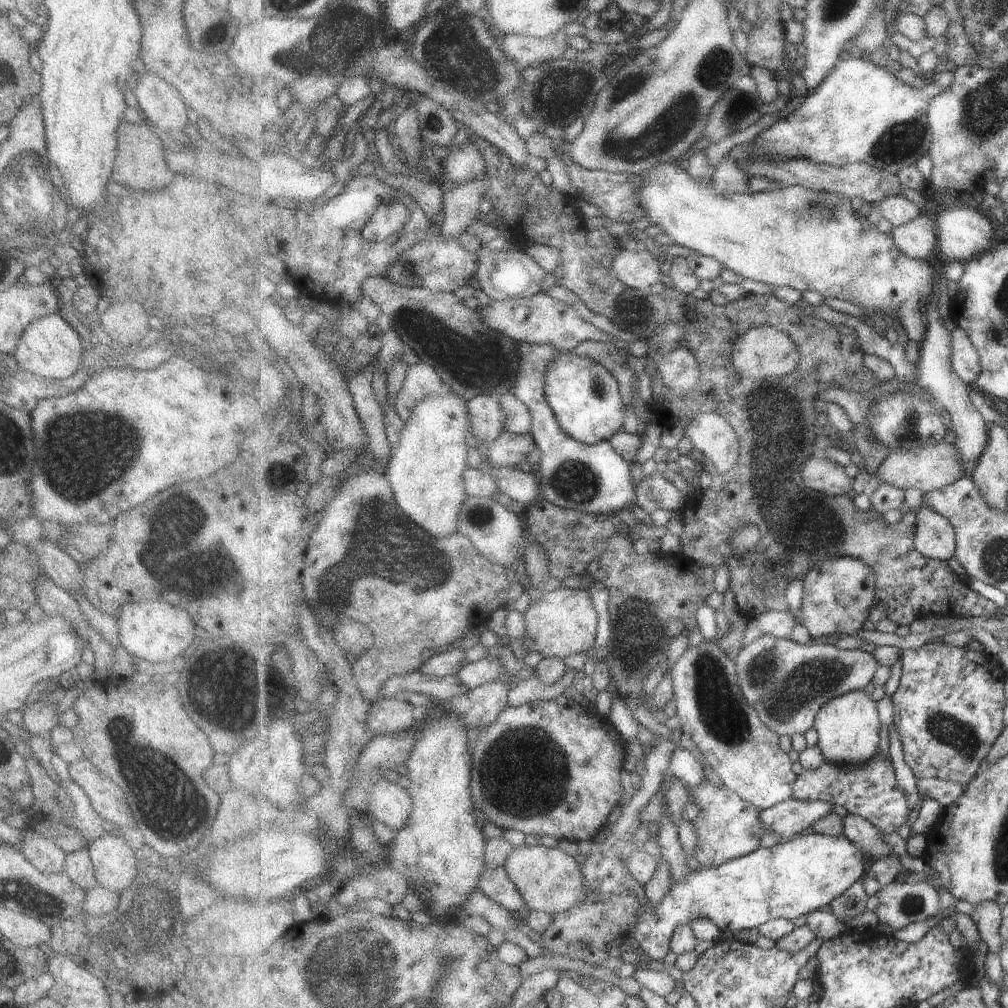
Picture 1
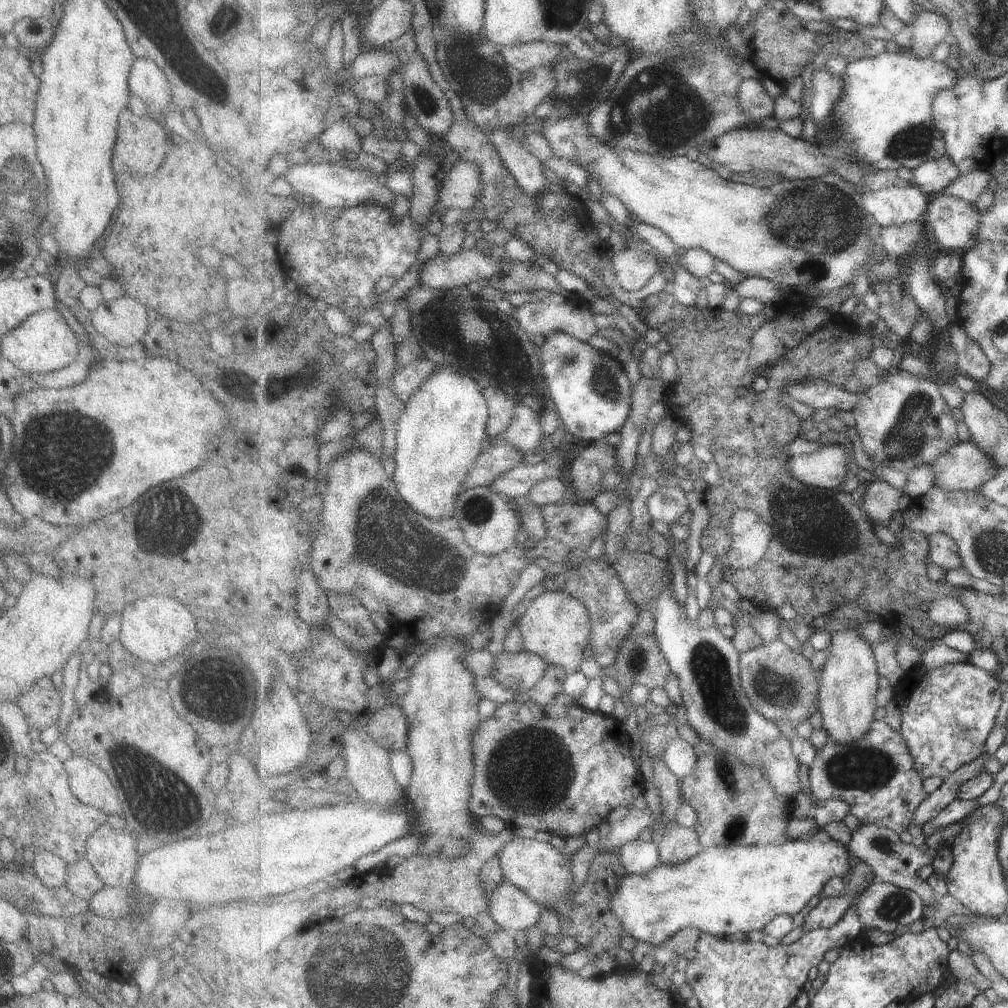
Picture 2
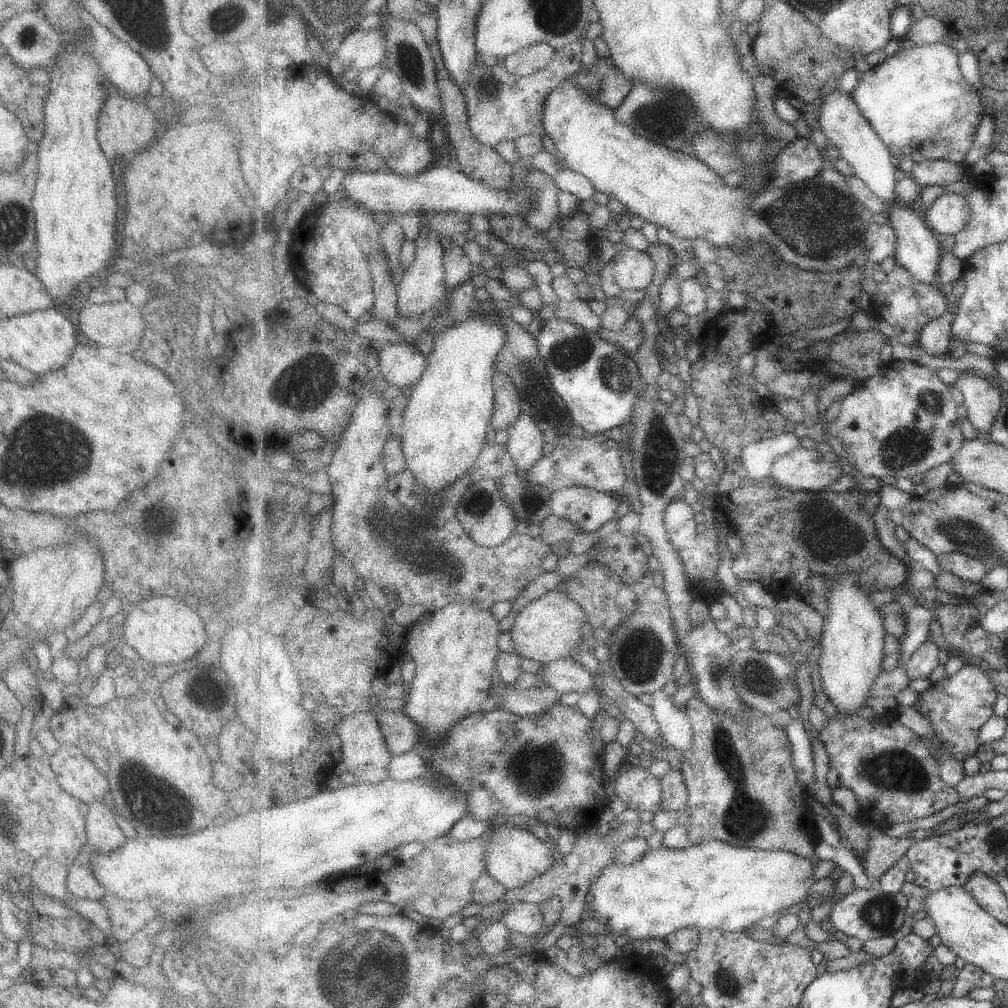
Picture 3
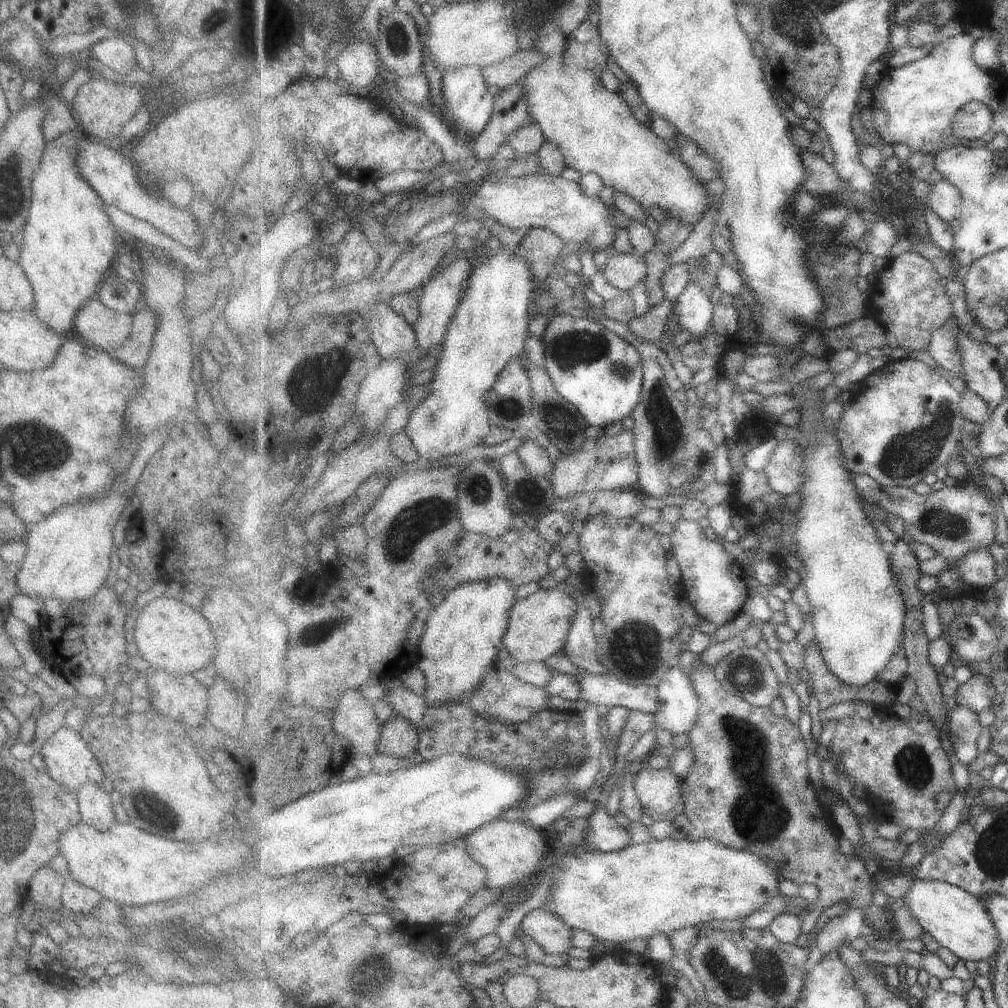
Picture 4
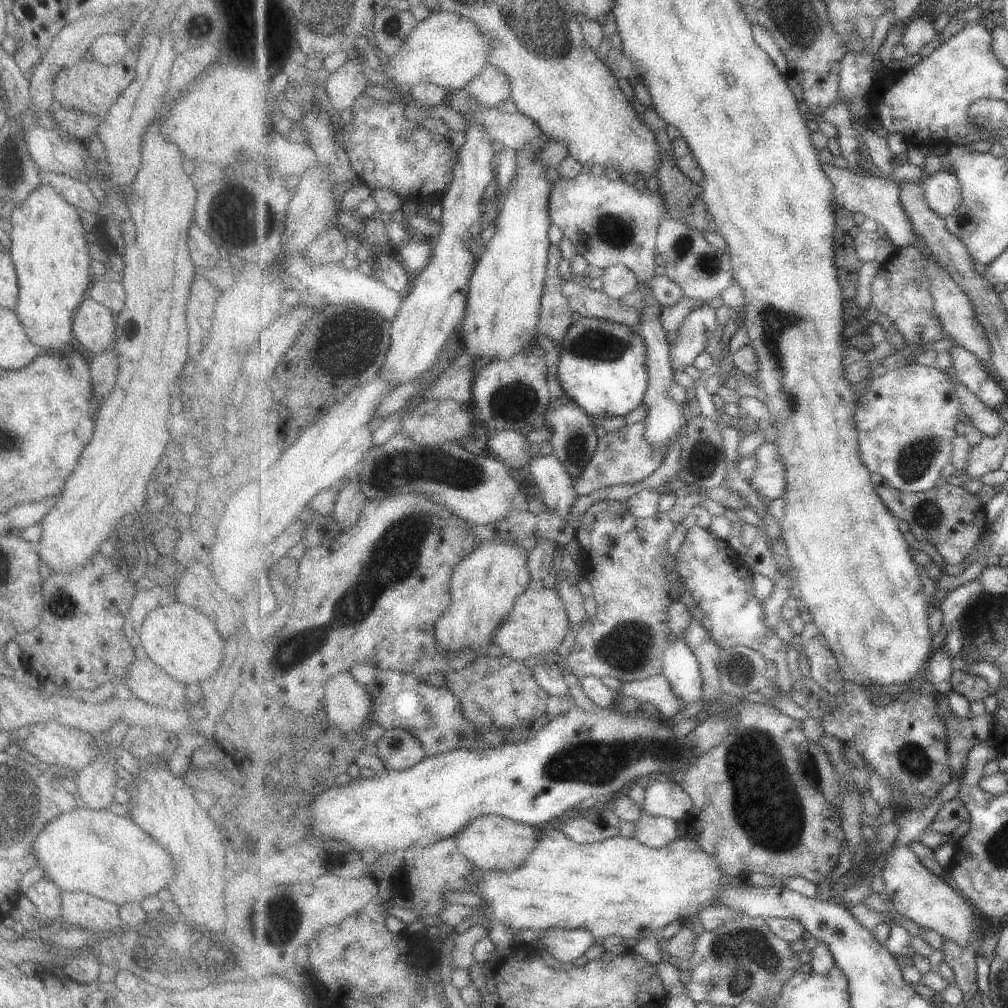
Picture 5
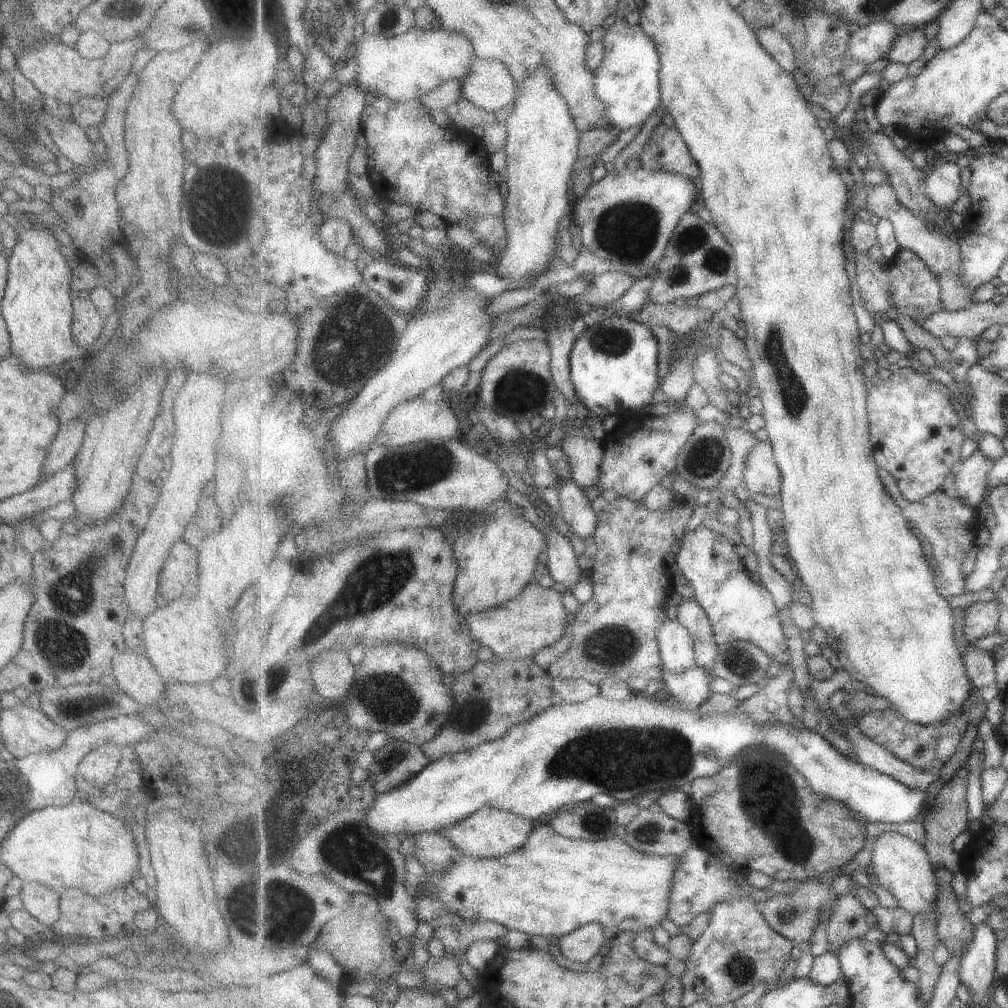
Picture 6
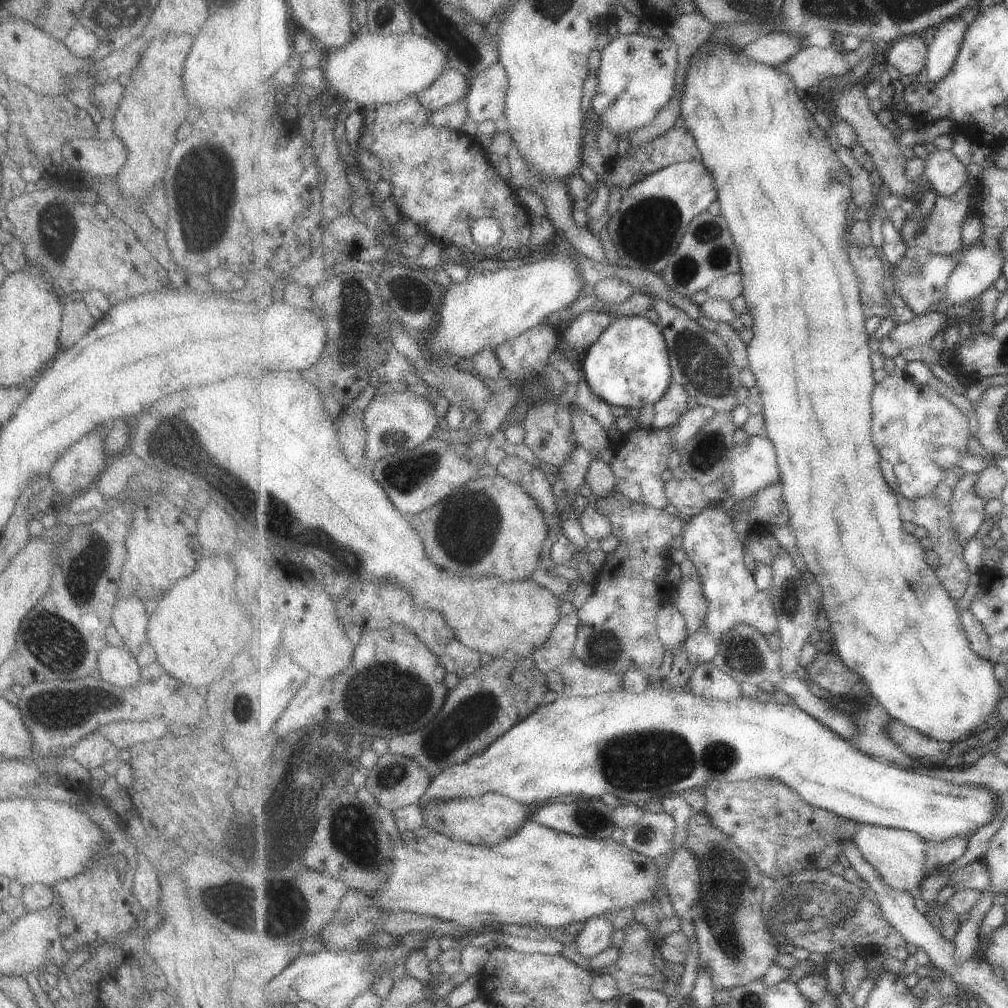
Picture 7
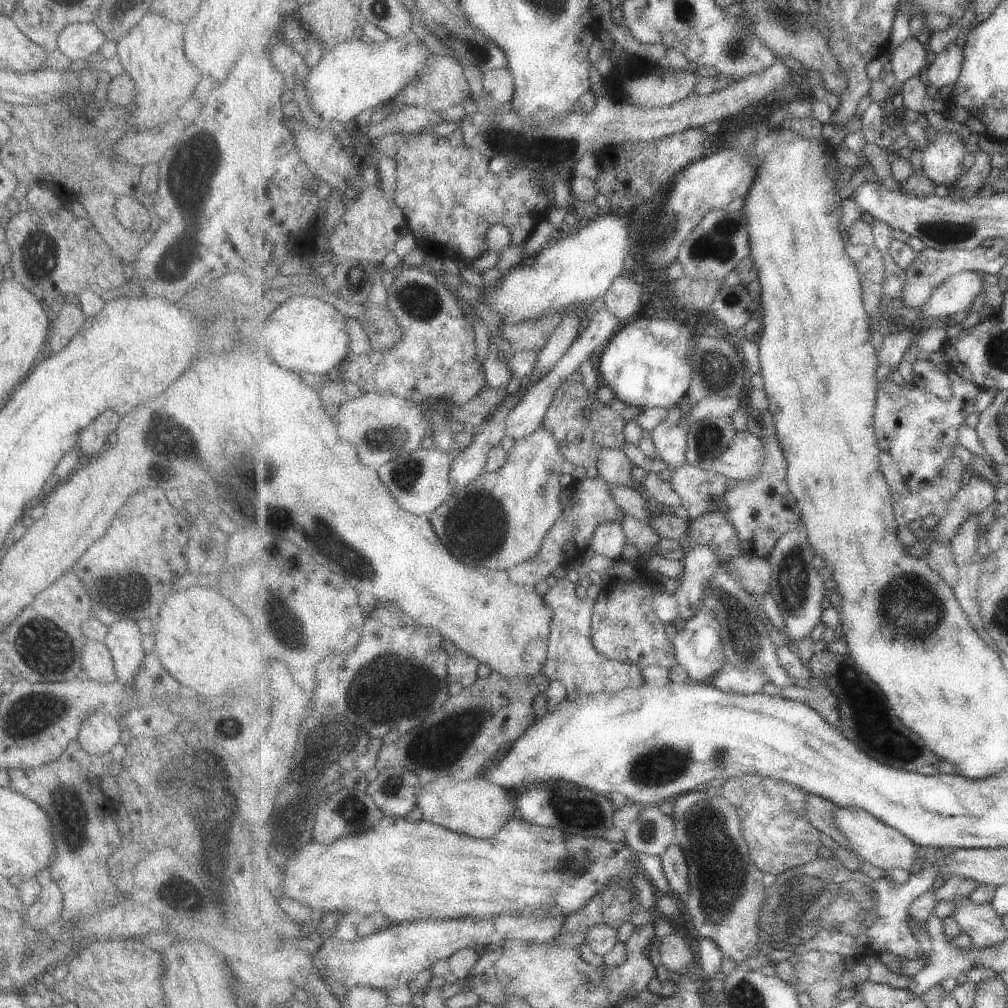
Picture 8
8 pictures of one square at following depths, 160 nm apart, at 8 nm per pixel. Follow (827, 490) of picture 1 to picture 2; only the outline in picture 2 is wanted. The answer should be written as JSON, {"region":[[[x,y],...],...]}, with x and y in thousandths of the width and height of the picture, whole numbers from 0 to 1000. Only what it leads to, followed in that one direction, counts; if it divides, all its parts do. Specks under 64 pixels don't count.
{"region":[[[833,440],[817,441],[809,449],[785,452],[782,466],[800,481],[834,486],[836,478],[844,471],[840,452]]]}

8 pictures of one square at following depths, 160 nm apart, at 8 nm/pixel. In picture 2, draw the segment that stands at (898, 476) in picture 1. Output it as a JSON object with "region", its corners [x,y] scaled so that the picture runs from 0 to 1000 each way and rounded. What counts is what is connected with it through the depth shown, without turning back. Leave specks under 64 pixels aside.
{"region":[[[963,436],[945,441],[939,449],[917,462],[928,469],[927,483],[938,487],[971,485],[994,466],[984,452]]]}

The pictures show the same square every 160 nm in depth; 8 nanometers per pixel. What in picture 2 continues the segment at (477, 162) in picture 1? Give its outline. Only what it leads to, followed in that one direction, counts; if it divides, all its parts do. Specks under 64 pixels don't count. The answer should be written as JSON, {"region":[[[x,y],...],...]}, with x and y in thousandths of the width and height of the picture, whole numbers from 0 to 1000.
{"region":[[[455,157],[442,172],[439,170],[438,175],[434,204],[437,212],[443,206],[465,208],[478,203],[476,198],[480,193],[480,179],[470,161]]]}

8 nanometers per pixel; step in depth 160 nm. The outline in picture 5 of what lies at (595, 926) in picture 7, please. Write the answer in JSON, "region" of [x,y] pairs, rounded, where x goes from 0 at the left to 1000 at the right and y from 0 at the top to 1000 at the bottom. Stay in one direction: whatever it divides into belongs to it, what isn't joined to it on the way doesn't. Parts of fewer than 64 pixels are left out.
{"region":[[[545,922],[535,926],[535,934],[542,943],[557,954],[570,954],[590,935],[589,927],[582,922]]]}

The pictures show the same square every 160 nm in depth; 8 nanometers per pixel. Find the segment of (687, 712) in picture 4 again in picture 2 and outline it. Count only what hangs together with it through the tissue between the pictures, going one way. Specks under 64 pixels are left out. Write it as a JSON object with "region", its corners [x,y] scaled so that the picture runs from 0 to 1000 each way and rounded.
{"region":[[[674,731],[663,733],[658,752],[662,761],[677,774],[689,766],[692,761],[688,741]]]}

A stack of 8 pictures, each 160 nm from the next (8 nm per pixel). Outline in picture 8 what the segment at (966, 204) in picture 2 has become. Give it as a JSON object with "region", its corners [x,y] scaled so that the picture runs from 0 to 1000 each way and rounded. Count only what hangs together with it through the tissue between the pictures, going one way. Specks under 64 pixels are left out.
{"region":[[[932,130],[916,149],[918,173],[929,184],[947,184],[955,175],[955,159],[960,151],[955,142],[947,132]]]}

